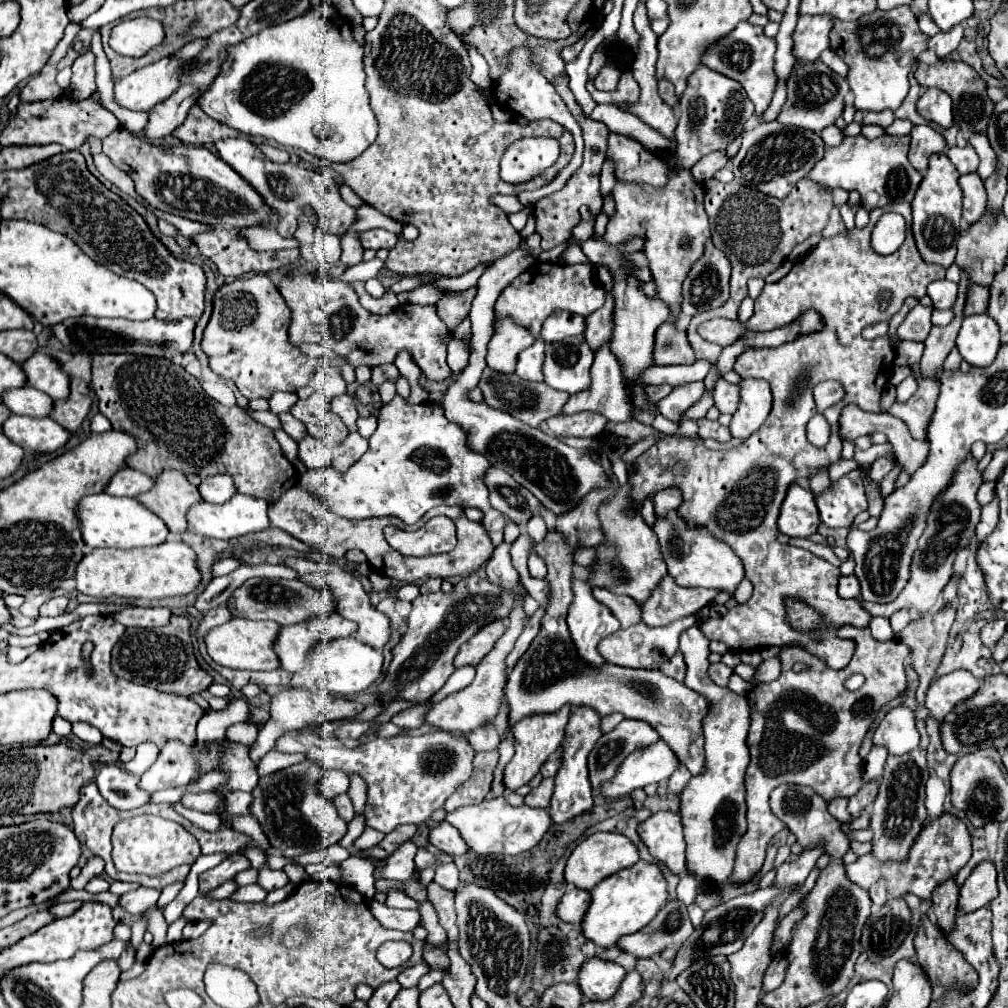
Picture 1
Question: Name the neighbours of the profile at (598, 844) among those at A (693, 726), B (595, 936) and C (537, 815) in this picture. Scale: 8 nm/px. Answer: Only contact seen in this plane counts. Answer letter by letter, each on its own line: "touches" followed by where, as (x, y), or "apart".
A: apart
B: touches (614, 874)
C: apart

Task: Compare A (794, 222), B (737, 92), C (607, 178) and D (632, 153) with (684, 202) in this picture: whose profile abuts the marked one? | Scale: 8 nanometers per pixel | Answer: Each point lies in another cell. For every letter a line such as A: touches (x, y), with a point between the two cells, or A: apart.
A: touches (706, 211)
B: touches (679, 171)
C: touches (613, 188)
D: touches (647, 184)

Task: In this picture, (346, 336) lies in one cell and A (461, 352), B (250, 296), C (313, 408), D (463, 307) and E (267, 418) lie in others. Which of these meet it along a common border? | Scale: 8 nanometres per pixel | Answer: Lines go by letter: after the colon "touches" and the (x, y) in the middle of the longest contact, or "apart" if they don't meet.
A: touches (446, 356)
B: touches (290, 316)
C: apart
D: touches (442, 319)
E: apart

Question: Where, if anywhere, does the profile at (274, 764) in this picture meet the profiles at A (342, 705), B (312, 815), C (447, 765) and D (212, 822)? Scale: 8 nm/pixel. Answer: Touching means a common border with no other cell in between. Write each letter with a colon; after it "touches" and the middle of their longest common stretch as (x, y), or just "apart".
A: touches (263, 755)
B: touches (282, 769)
C: touches (291, 752)
D: apart

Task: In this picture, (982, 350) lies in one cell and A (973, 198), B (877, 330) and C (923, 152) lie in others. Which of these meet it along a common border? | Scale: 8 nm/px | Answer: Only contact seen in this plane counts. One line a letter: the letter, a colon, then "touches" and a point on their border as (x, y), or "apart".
A: apart
B: apart
C: apart

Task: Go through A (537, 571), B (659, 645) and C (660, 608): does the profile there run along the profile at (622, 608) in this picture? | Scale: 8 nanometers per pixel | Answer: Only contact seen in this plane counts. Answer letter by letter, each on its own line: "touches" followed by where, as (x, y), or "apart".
A: apart
B: touches (631, 625)
C: touches (641, 612)

